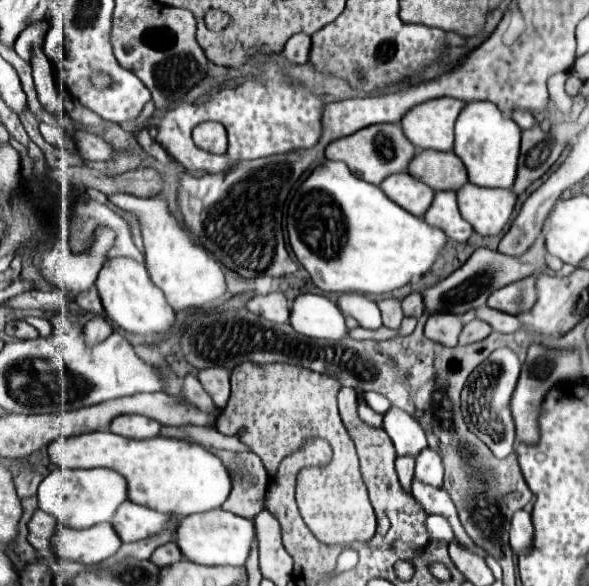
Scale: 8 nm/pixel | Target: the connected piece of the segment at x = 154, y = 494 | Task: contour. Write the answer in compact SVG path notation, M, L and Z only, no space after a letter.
M89 432L89 434L69 436L69 438L57 438L53 444L49 444L47 452L49 452L49 460L59 468L99 468L101 466L101 468L111 468L119 472L121 476L125 476L129 484L129 500L159 512L169 512L179 516L207 512L207 510L219 508L231 492L231 478L225 466L221 464L221 460L211 452L207 452L205 448L187 444L183 440L173 440L163 436L155 436L149 440L131 440L125 436L117 436L113 432Z

